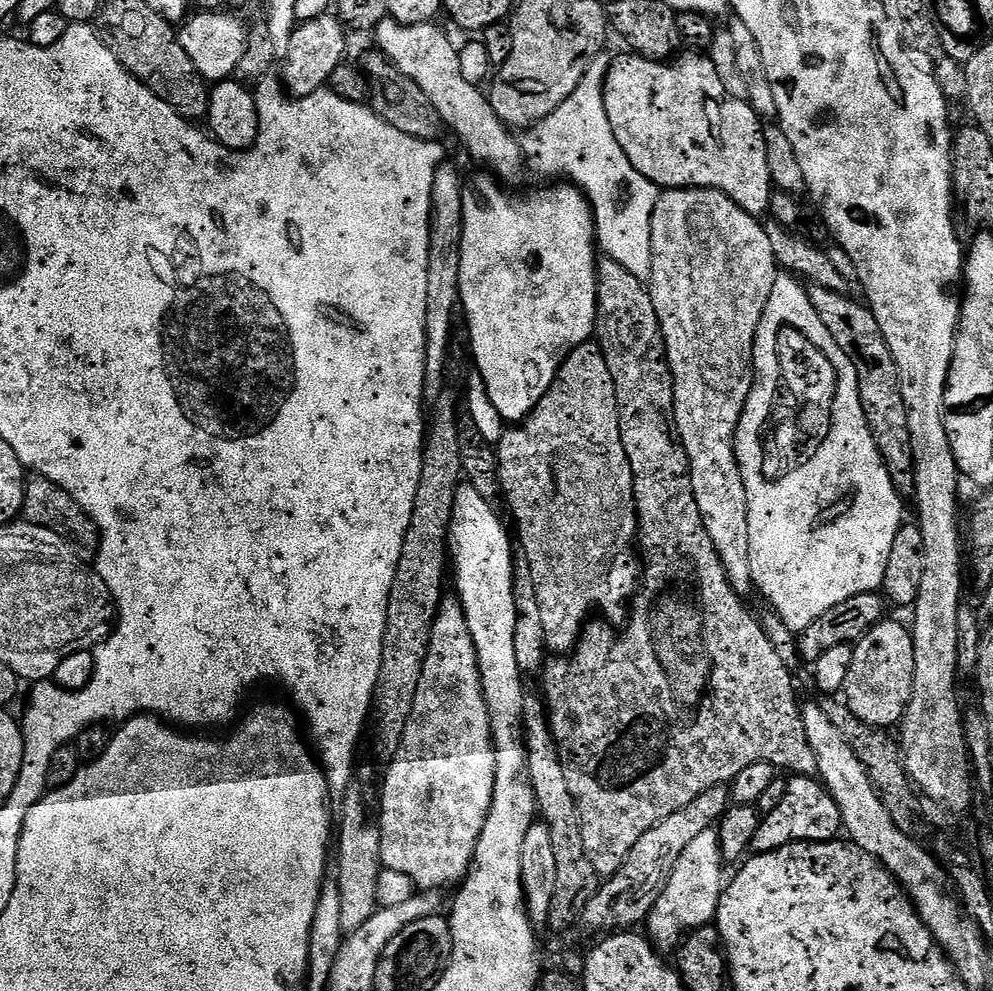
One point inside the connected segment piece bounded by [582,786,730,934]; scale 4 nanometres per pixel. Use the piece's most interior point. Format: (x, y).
(624, 899)

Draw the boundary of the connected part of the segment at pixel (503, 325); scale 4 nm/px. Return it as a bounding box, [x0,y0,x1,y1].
[458,174,598,422]

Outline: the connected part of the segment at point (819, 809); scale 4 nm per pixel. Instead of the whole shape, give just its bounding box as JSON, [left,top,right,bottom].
[751,775,842,855]

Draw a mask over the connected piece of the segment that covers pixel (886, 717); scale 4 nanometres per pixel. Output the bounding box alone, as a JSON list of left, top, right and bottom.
[843,618,914,729]

